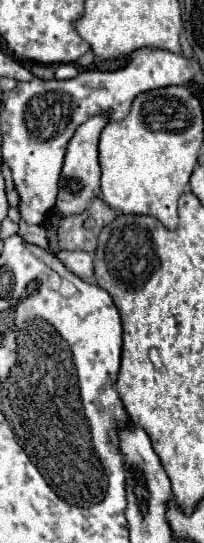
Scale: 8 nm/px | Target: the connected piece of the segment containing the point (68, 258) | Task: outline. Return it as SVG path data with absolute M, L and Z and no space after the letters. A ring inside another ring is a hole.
M59 250L53 252L55 258L59 258L69 272L79 276L81 280L93 278L93 258L87 252L71 252L71 250Z

